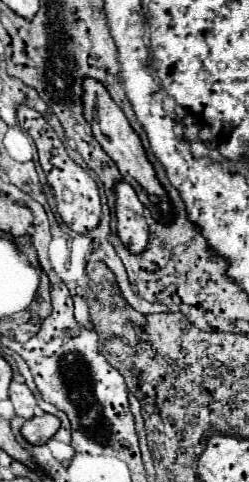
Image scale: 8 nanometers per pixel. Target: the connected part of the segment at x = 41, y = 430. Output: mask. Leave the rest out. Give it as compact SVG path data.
M43 413L39 417L27 419L25 425L21 427L21 435L33 445L43 445L57 433L57 429L59 429L59 419L55 415Z

